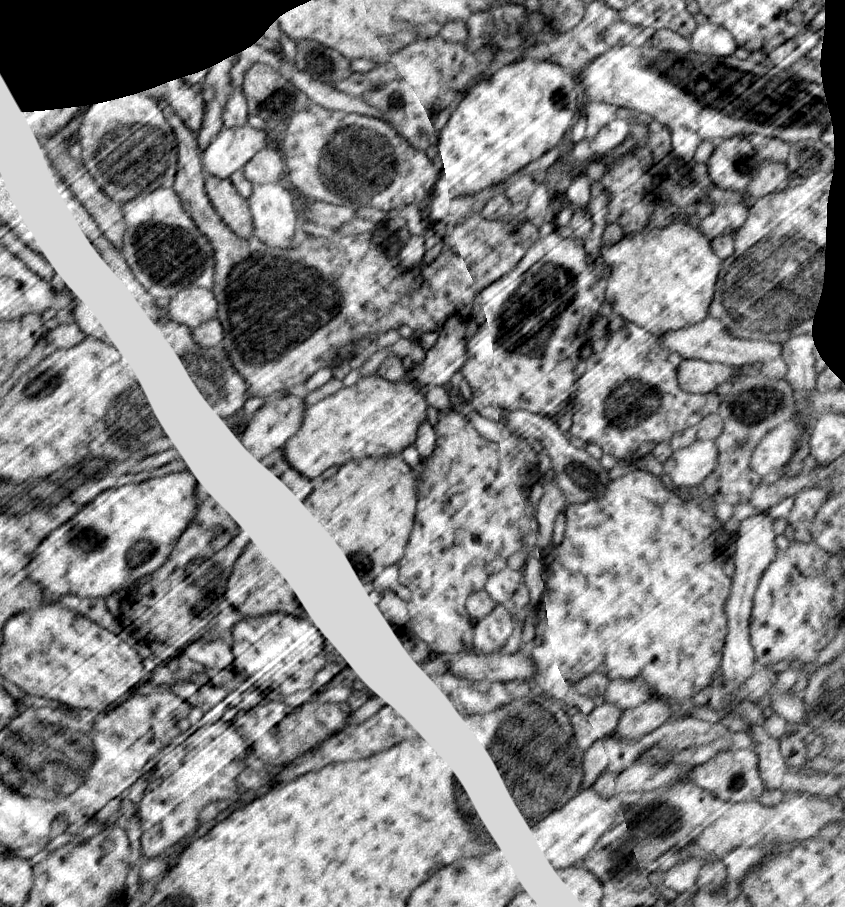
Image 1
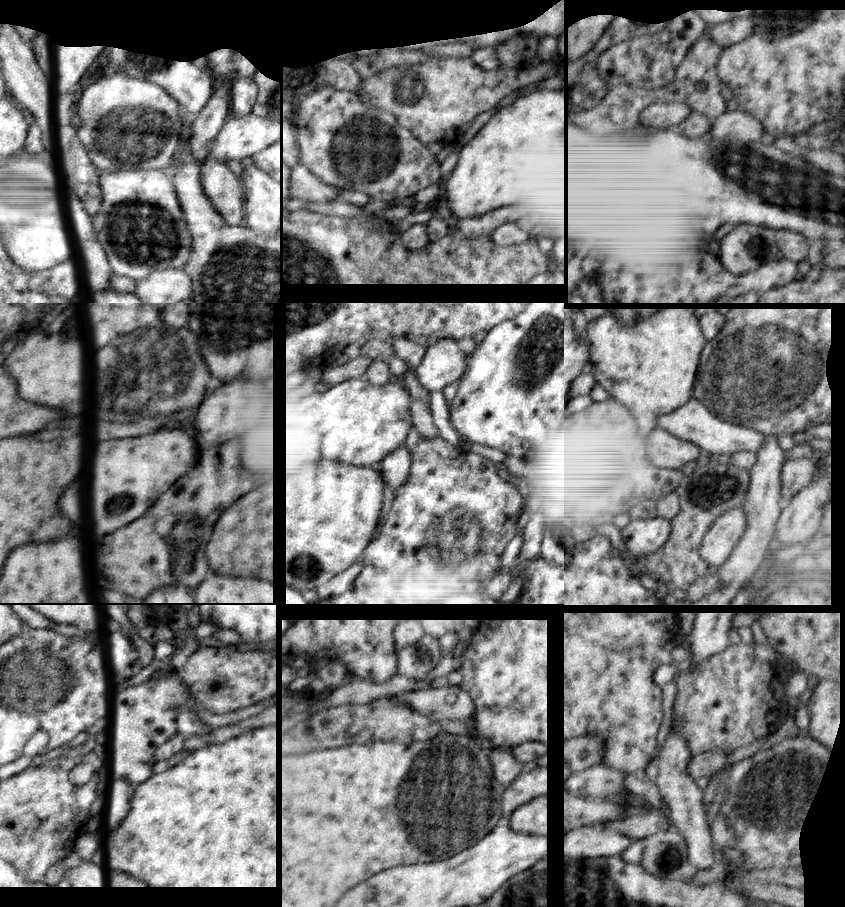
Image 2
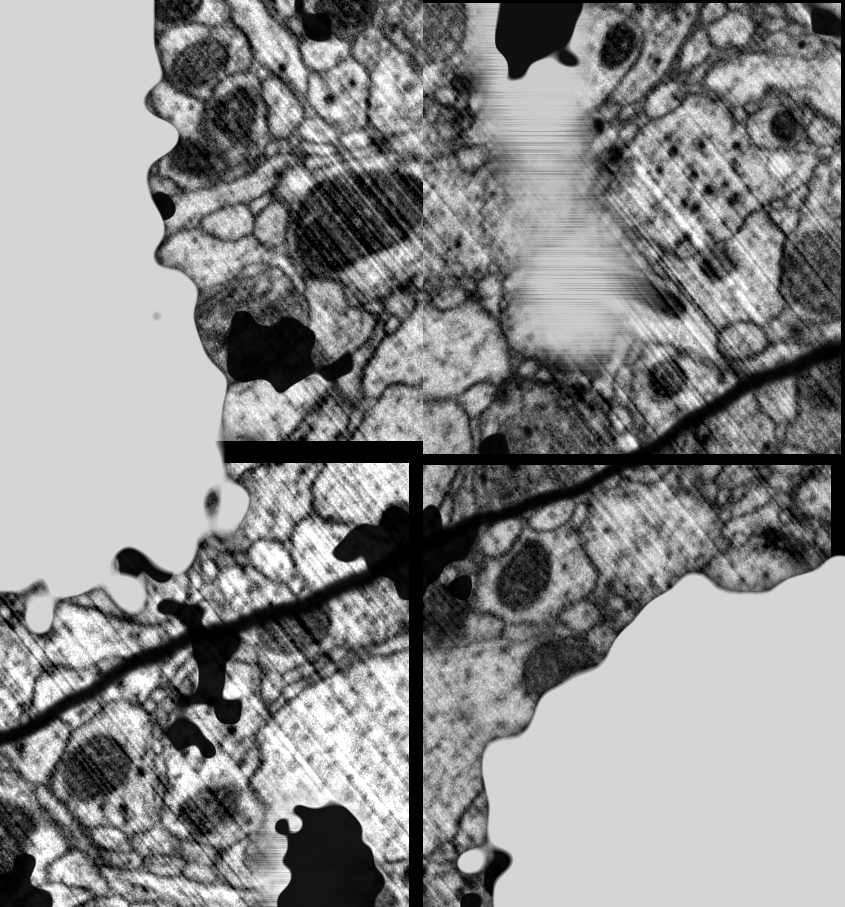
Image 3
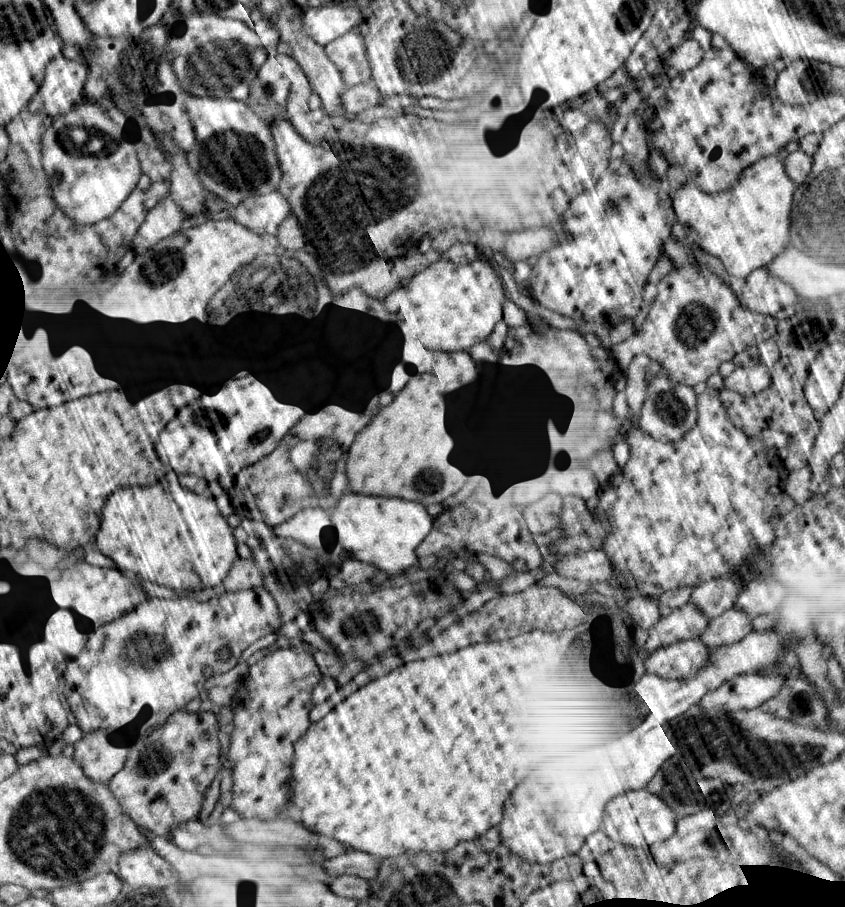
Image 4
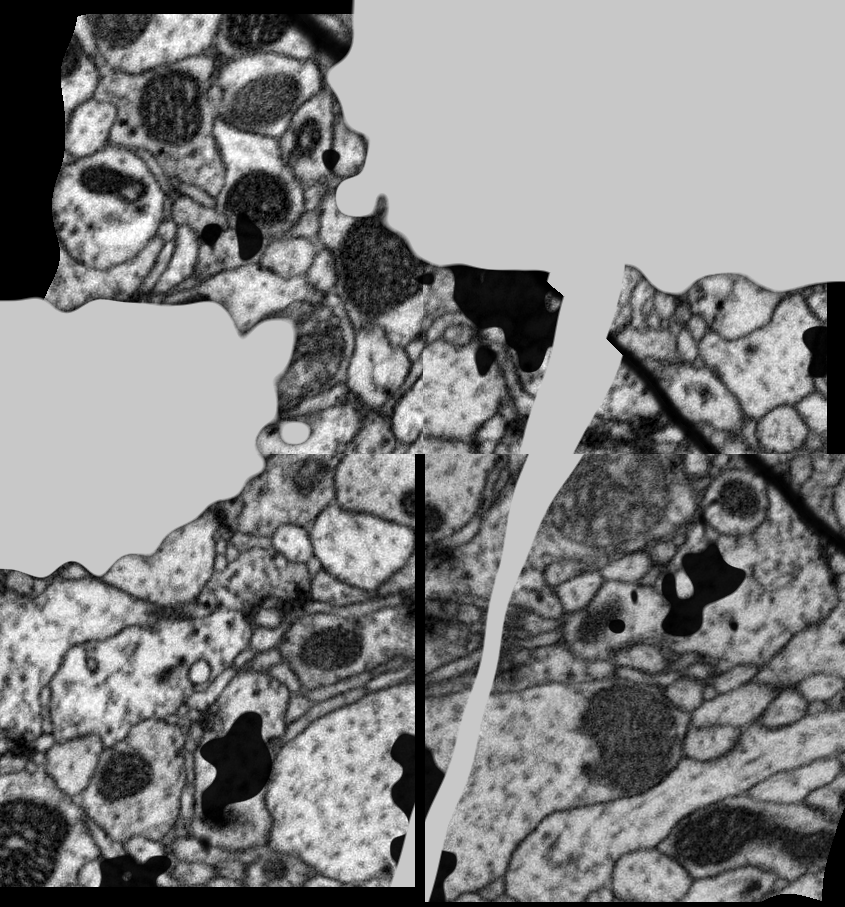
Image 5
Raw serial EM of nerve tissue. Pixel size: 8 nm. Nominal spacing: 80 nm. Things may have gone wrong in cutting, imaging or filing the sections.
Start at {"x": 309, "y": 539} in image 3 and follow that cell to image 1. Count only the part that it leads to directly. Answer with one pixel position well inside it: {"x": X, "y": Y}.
{"x": 280, "y": 653}

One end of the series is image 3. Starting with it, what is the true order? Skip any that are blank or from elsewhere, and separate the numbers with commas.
3, 5, 4, 2, 1

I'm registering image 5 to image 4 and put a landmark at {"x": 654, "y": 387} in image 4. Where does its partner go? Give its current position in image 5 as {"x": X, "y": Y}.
{"x": 714, "y": 471}

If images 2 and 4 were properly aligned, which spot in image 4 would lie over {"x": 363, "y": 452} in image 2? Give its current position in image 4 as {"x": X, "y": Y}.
{"x": 451, "y": 337}

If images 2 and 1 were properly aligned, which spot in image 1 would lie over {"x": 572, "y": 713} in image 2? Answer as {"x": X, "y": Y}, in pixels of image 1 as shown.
{"x": 631, "y": 644}

